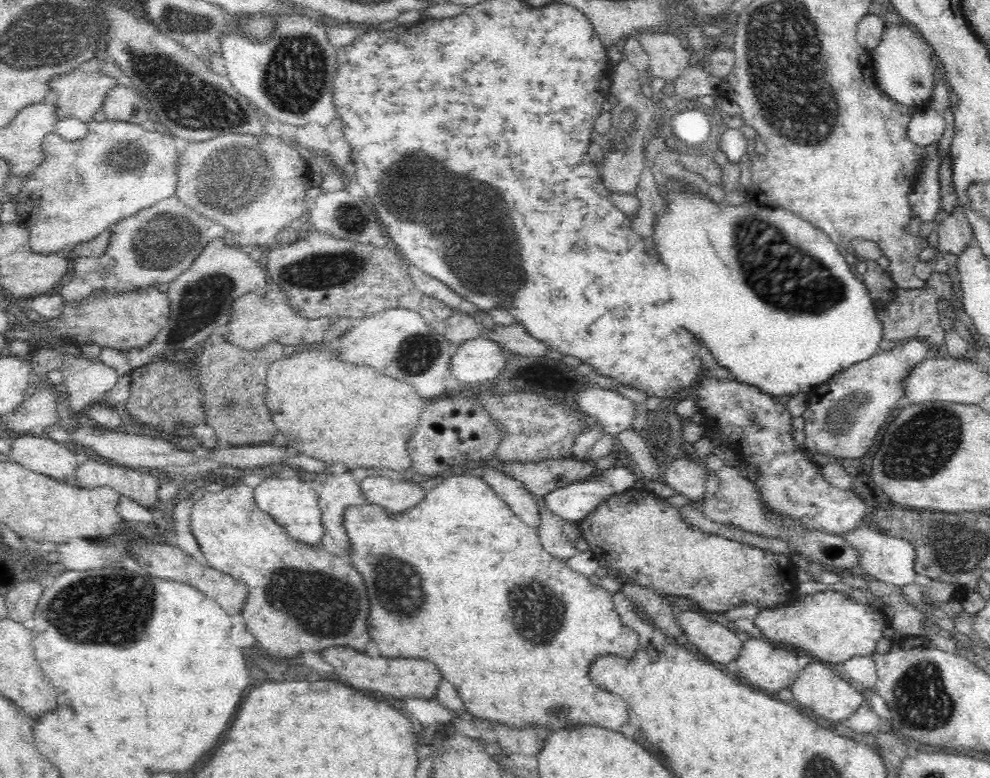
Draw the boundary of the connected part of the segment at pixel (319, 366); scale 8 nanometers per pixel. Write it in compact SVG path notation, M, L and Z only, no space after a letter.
M298 348L294 352L296 356L292 354L290 358L285 355L273 358L267 370L265 403L279 430L280 439L306 456L324 460L327 465L344 462L350 471L382 467L400 473L410 468L412 459L407 444L418 426L427 400L411 384L388 378L368 366L346 364L326 350L322 352L312 348Z

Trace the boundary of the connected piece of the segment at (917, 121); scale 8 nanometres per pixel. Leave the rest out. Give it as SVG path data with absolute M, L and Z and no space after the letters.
M929 104L918 106L908 123L908 140L918 146L930 146L941 139L945 126L942 113L931 108Z

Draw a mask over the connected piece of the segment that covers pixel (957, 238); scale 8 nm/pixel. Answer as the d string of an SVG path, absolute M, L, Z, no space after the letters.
M957 205L954 212L943 219L942 223L936 227L938 231L938 246L926 250L922 249L922 254L934 256L936 252L951 252L952 254L962 254L966 246L973 243L973 228L963 212L963 206Z

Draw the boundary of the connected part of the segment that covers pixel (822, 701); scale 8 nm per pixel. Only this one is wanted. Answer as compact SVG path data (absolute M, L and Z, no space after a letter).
M814 660L801 669L789 690L794 695L793 700L812 710L812 717L830 723L844 722L861 707L861 704L865 702L864 699L868 697L868 693L864 694L863 690L842 680L833 668L818 660Z

